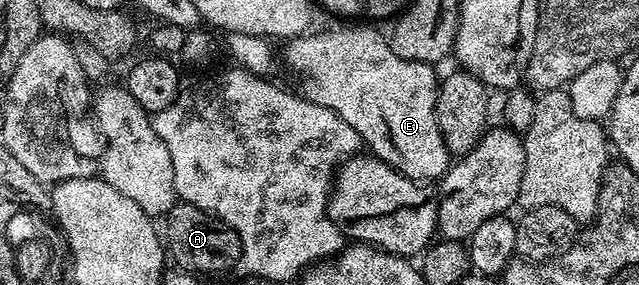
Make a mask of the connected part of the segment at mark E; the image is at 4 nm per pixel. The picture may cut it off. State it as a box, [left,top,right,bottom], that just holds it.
[284,27,451,181]

